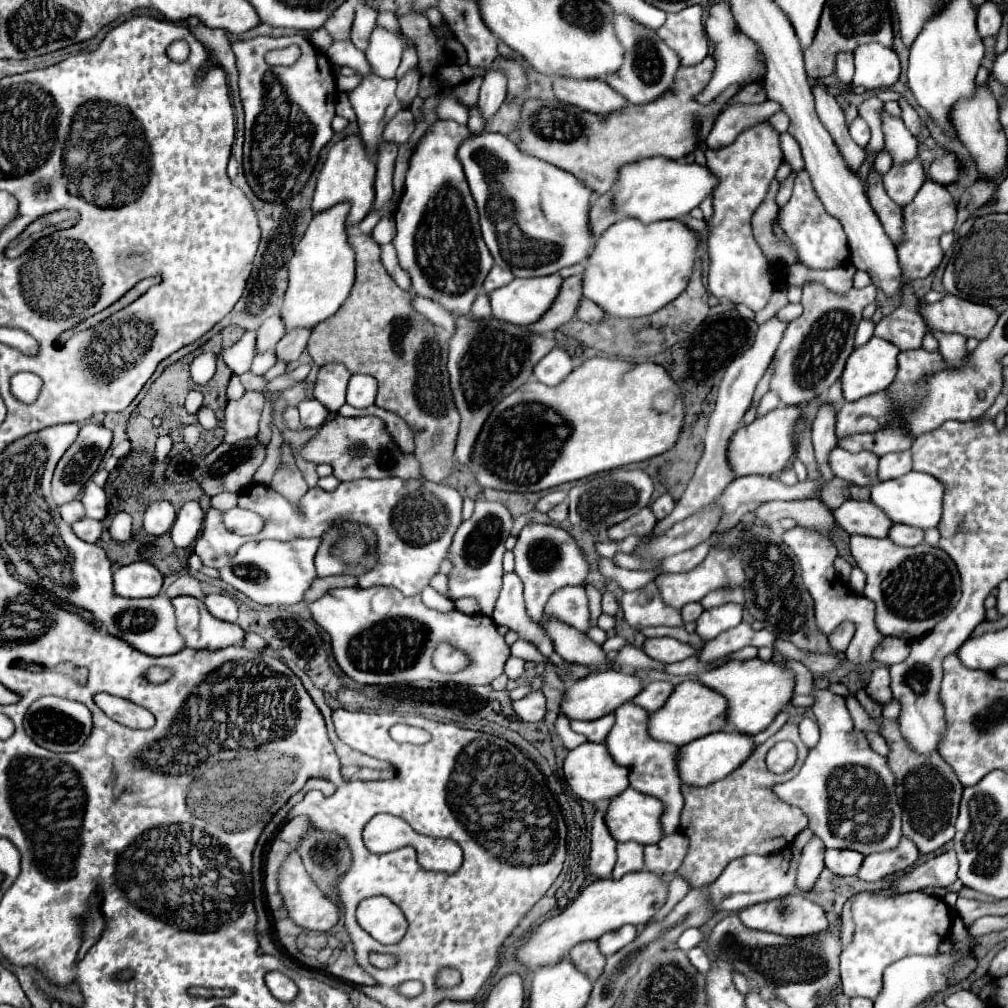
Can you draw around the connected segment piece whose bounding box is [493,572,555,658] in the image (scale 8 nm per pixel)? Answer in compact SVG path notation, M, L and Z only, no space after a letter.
M515 572L503 576L503 588L493 612L493 620L495 624L503 624L515 630L519 638L537 646L537 650L543 656L549 658L555 652L551 640L545 636L543 630L539 630L539 624L531 622L531 616L527 614L525 602L523 602L523 584Z

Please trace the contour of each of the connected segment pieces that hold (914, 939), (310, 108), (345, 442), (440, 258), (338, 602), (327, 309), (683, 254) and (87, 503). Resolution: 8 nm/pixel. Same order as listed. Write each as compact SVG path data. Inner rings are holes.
M921 890L883 898L873 892L859 892L853 896L851 916L855 922L853 942L841 952L841 980L843 992L849 998L865 996L875 1000L883 988L883 970L903 956L939 954L939 944L949 936L951 910L939 898Z
M259 36L247 42L233 42L231 44L237 56L239 68L239 92L241 102L245 108L245 148L243 148L243 168L247 184L253 192L265 202L287 202L291 196L299 194L299 190L311 178L315 164L319 160L319 152L323 146L333 138L331 120L335 116L335 102L337 102L337 84L333 78L333 66L325 54L321 54L305 36ZM299 44L301 56L293 66L269 66L265 62L265 54L269 50Z
M337 416L327 420L315 436L311 436L299 450L301 458L313 464L329 464L333 466L333 474L341 480L359 480L359 478L419 478L419 462L413 454L403 454L391 436L385 432L385 426L375 416L361 418L345 418Z
M437 120L431 126L431 132L427 132L421 138L411 156L403 196L395 210L397 236L393 238L393 246L397 250L401 268L411 276L411 290L417 296L437 302L441 308L449 310L455 316L471 312L477 294L483 290L483 280L493 266L493 258L481 238L479 216L473 196L469 192L465 174L461 174L461 164L457 160L457 148L469 134L471 132L467 130L467 126L461 126L453 120Z
M371 586L371 588L333 588L319 600L315 600L311 606L311 616L313 620L329 634L331 638L331 652L335 656L335 662L339 668L355 682L359 684L407 684L413 680L437 680L437 682L457 682L457 684L467 684L467 686L479 686L479 684L489 684L493 678L503 674L505 660L511 656L509 648L499 636L497 626L491 622L489 616L483 614L473 614L467 616L459 610L453 612L439 612L431 610L423 604L421 596L403 596L395 588L385 588L385 586ZM447 640L453 646L461 648L465 654L471 658L471 666L465 672L459 674L439 674L431 666L431 654L437 646L437 642Z
M337 204L331 210L315 214L305 236L293 250L289 262L289 288L279 312L287 330L299 326L313 330L319 322L331 318L351 292L355 280L355 252L347 242L347 208L347 204Z
M623 218L595 242L589 268L583 274L583 296L593 300L609 316L649 316L685 290L695 264L695 250L697 238L681 220L641 224L635 218Z
M89 480L79 496L83 508L85 508L85 516L87 518L95 518L95 520L103 520L107 516L107 496L103 492L103 488L99 488L93 480Z

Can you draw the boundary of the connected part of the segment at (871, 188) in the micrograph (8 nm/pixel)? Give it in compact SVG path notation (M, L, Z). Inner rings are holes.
M871 170L867 176L867 196L869 202L875 210L875 214L879 216L885 234L891 238L891 242L895 246L899 246L899 242L903 242L903 208L899 204L895 204L887 192L883 190L883 182L881 178Z

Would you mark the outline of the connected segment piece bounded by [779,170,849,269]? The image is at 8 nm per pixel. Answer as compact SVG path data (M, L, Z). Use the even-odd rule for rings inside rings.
M801 170L795 176L793 196L781 208L779 224L785 230L785 234L791 238L791 242L795 242L799 260L806 266L812 269L831 269L847 264L849 246L847 246L843 226L839 224L837 218L825 212L823 202L819 202L819 196L815 194L815 188L811 186L811 178L807 170Z

